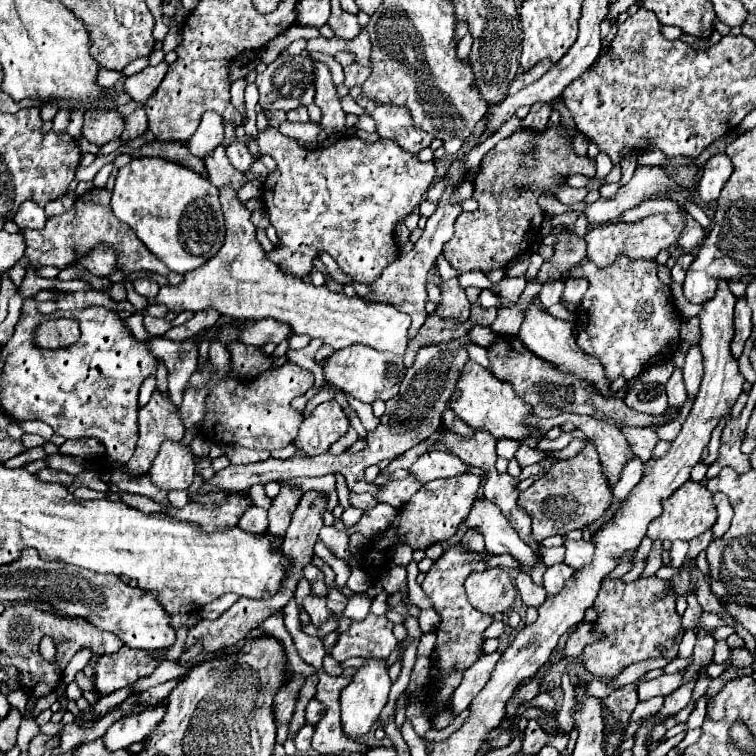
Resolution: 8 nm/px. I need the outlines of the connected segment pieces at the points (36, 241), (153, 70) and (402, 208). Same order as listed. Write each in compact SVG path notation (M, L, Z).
M90 189L88 193L84 193L70 211L66 211L64 215L52 217L48 219L46 227L40 231L22 231L24 233L24 241L26 241L26 259L28 259L28 267L38 269L38 267L58 267L64 269L72 263L78 261L78 257L82 257L84 253L96 249L98 245L108 245L114 247L118 255L122 255L122 263L120 263L120 271L124 273L134 273L134 271L154 271L162 277L168 277L170 269L154 255L150 253L142 241L136 237L136 233L122 223L120 219L114 217L112 209L110 209L110 191L108 189Z
M162 61L156 67L150 67L148 65L144 71L140 71L136 75L124 79L124 93L130 99L138 101L138 103L146 103L146 99L156 91L158 83L164 79L166 69L168 69L168 63L166 61Z
M274 127L260 131L256 139L260 153L274 157L278 163L278 169L268 173L262 185L262 197L270 215L270 223L276 227L280 237L280 245L276 245L276 249L266 257L274 261L282 271L286 271L286 275L306 277L312 271L312 259L326 251L354 281L364 285L374 283L382 269L388 267L400 253L394 241L394 229L424 199L436 173L434 161L422 163L416 155L404 151L392 139L378 139L376 143L368 143L356 135L340 137L334 145L326 149L318 147L312 151L304 151L294 139L284 137Z

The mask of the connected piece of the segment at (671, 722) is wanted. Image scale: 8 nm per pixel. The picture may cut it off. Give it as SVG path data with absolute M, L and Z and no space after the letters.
M670 717L670 719L666 719L661 724L656 726L651 732L649 739L647 741L647 747L649 747L654 741L660 741L661 738L666 734L670 728L676 725L676 719Z

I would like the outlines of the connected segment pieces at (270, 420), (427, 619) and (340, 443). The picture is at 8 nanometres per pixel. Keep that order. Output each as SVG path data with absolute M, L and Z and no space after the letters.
M206 361L204 367L196 367L189 381L184 387L184 391L193 387L196 390L206 387L206 413L204 419L200 421L202 435L206 435L210 441L216 443L236 443L248 449L282 449L288 443L292 443L294 435L298 433L298 427L302 423L302 413L292 407L292 399L298 395L304 395L312 385L314 385L314 375L312 371L306 371L298 367L292 361L286 361L282 367L268 369L254 377L252 381L242 381L234 375L232 369L224 375L222 381L216 385L210 385L214 367L210 361Z
M426 609L426 611L420 611L420 629L424 631L424 633L428 633L428 631L432 631L434 627L436 627L436 623L438 623L438 615L436 615L436 611L434 609Z
M350 427L345 435L343 435L336 443L333 443L327 453L339 455L348 447L354 444L359 439L357 432Z

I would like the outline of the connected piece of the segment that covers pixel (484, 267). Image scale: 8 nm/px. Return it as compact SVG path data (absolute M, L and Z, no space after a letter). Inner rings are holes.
M550 125L546 135L526 135L526 131L518 129L512 137L502 139L484 155L480 173L474 181L474 199L478 201L478 211L462 213L456 219L454 239L446 243L442 255L454 269L458 269L458 273L488 273L492 269L506 267L510 259L526 253L538 239L544 213L536 199L542 193L552 195L550 189L558 187L556 179L560 175L570 177L574 173L594 177L596 165L588 155L580 157L574 153L572 143L558 125ZM526 185L534 187L534 191L522 191Z

